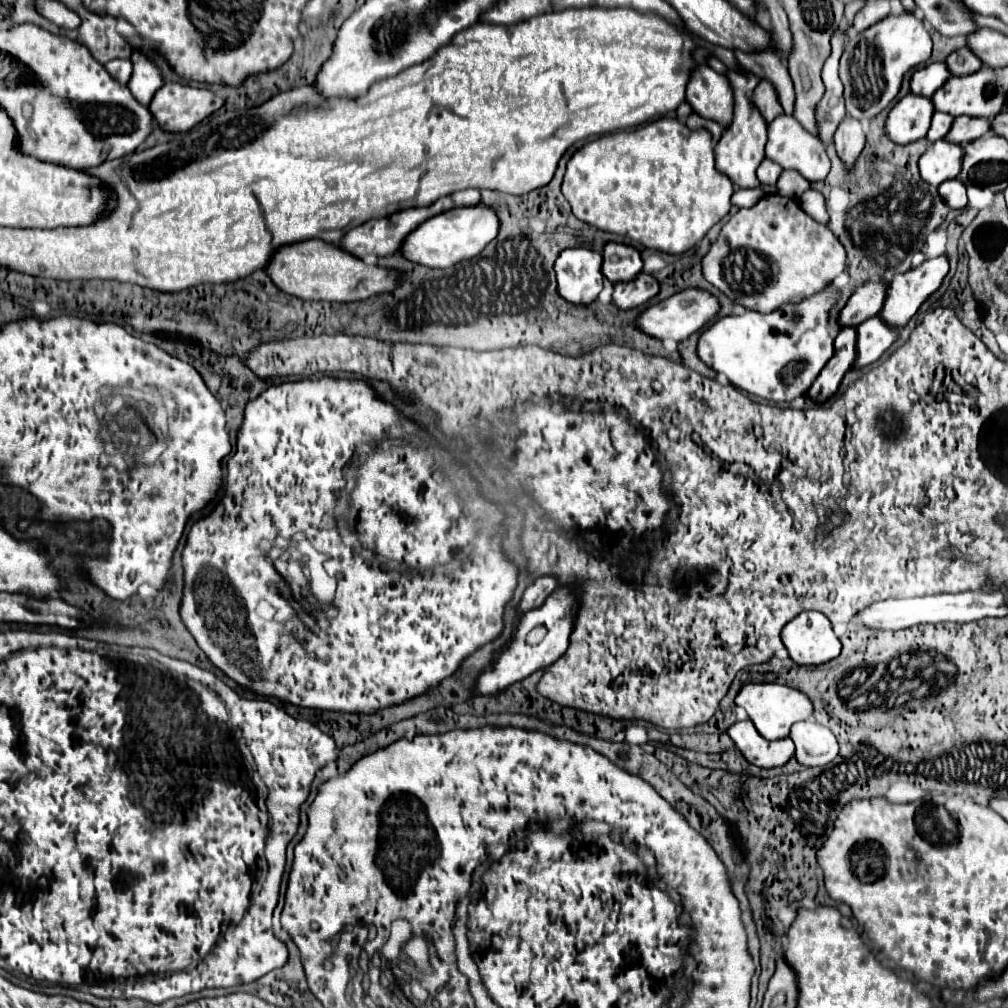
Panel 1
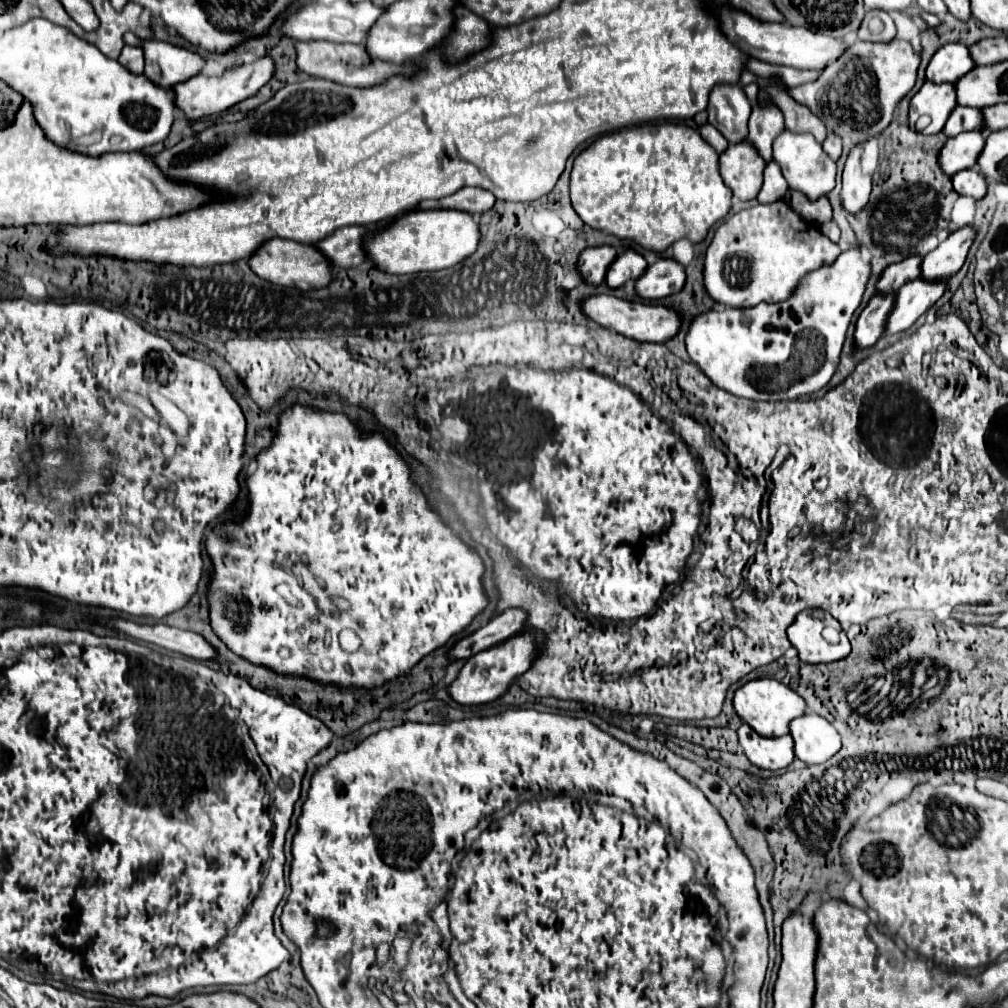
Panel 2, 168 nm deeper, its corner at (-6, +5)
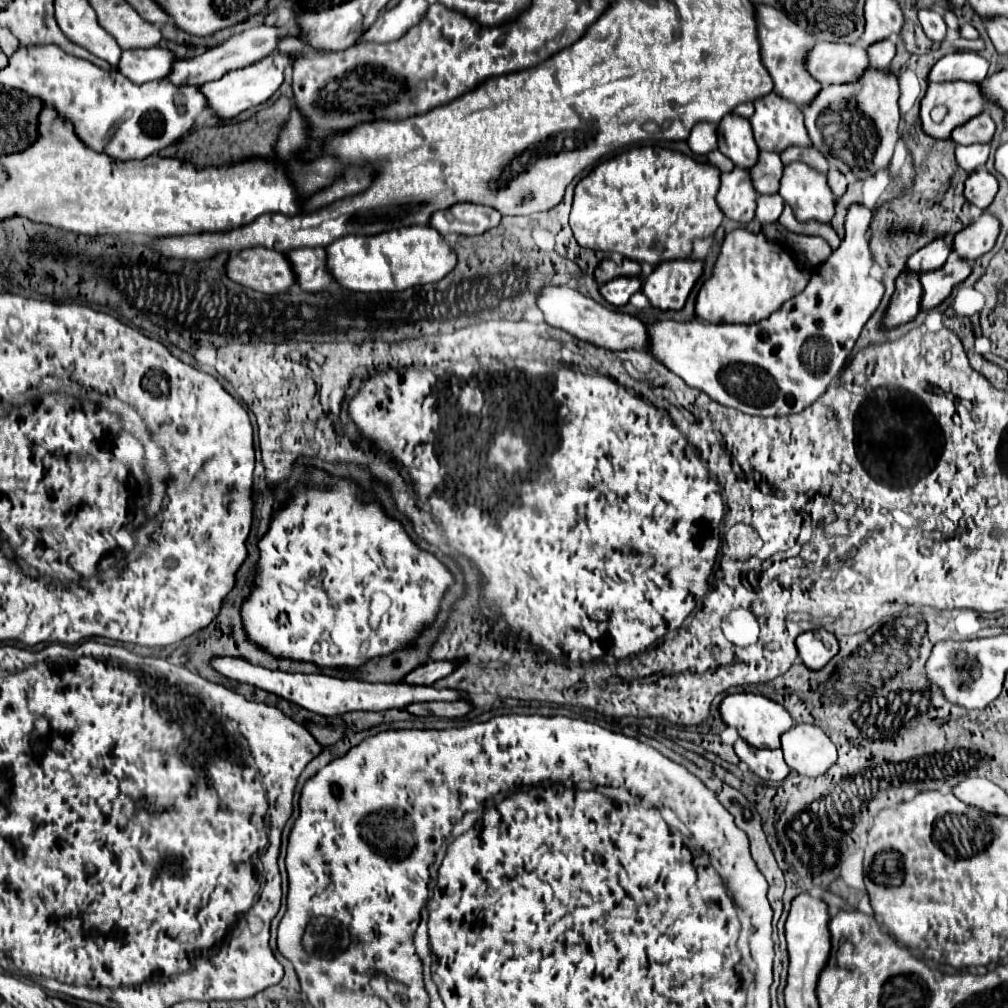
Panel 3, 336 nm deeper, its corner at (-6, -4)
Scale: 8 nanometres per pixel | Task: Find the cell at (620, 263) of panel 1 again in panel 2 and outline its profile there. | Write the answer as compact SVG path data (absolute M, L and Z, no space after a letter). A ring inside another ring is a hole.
M634 248L624 250L616 256L616 260L610 264L606 274L606 284L610 288L622 286L626 280L638 280L646 270L646 260L642 254L638 254Z

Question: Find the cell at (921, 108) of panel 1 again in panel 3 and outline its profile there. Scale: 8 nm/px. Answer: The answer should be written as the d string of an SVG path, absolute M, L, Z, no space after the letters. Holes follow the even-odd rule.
M966 81L930 83L920 109L922 127L928 135L934 135L936 139L948 139L956 127L984 113L986 107L988 107L988 99L980 91L978 83L966 83ZM938 105L946 105L948 113L940 123L934 123L930 111Z

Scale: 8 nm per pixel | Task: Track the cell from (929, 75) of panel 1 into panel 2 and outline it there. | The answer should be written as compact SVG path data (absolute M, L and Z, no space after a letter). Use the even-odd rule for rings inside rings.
M946 44L932 56L926 68L926 78L936 84L956 82L972 68L974 68L974 62L964 44Z

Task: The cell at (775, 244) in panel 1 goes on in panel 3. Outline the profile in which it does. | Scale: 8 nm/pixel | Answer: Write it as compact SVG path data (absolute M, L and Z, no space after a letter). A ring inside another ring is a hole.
M742 227L734 229L722 243L722 253L716 261L714 275L698 291L696 317L716 325L758 323L780 309L784 301L800 293L808 279L810 273L798 269L790 249L780 243L770 243L762 233L754 235Z

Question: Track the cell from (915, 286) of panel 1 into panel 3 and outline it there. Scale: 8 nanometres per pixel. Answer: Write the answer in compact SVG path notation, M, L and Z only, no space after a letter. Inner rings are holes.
M982 213L976 221L972 221L954 235L954 253L962 255L962 259L974 261L994 247L998 233L998 217L992 213Z

